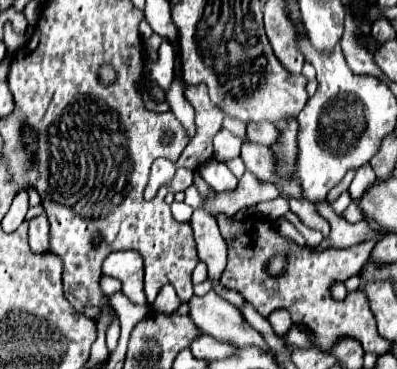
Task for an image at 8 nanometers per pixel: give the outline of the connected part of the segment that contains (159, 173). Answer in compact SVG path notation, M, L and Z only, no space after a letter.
M157 159L151 167L149 181L144 190L144 199L151 201L158 192L158 189L169 182L165 181L165 159Z

